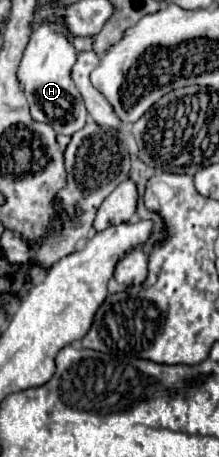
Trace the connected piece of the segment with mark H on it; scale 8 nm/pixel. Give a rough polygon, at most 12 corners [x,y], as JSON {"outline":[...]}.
{"outline":[[38,24],[18,78],[30,114],[58,134],[86,124],[70,80],[76,48],[60,24]]}

